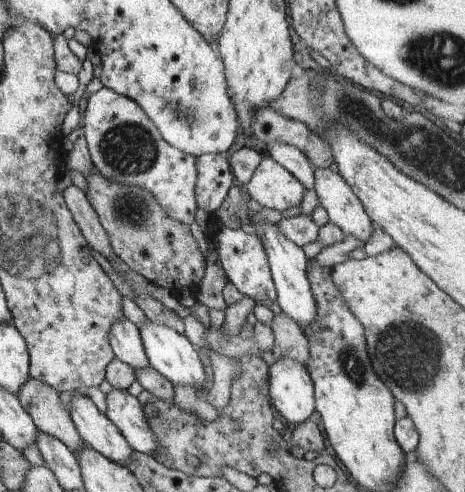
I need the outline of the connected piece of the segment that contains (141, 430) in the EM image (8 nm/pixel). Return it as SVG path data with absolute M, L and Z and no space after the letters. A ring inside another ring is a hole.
M113 388L106 394L105 415L118 427L126 442L136 451L154 457L159 438L146 422L143 405L128 390Z

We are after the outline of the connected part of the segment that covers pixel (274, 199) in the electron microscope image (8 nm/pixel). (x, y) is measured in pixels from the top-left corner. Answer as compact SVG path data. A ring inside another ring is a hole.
M270 157L262 158L250 182L244 186L259 208L282 212L298 206L304 198L304 186L291 172Z

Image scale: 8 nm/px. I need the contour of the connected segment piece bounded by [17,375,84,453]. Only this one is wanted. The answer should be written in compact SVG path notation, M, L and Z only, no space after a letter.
M29 375L17 397L40 432L58 438L73 453L82 448L84 442L76 430L71 414L64 408L60 393L52 386Z

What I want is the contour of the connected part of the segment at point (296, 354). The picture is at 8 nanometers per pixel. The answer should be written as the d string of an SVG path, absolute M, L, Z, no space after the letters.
M280 312L273 314L274 318L270 324L273 330L275 344L272 348L276 360L292 358L300 364L308 364L309 344L306 335L288 314Z

